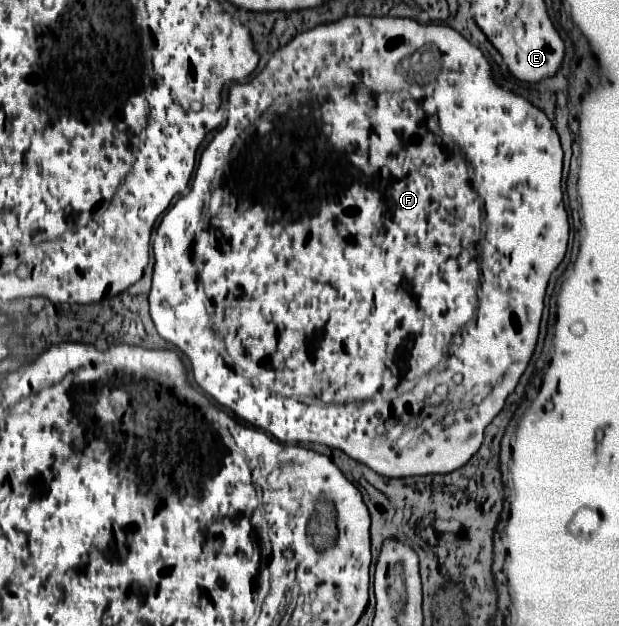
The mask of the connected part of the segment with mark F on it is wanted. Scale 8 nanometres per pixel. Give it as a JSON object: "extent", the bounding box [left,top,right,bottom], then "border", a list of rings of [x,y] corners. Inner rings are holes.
{"extent":[148,17,570,477],"border":[[[344,17],[342,21],[316,25],[306,33],[298,33],[298,37],[278,49],[278,53],[272,53],[262,73],[248,83],[234,83],[228,89],[226,125],[218,129],[202,151],[190,191],[166,211],[156,229],[156,263],[148,297],[150,317],[158,335],[188,357],[194,381],[200,389],[236,417],[270,433],[278,441],[320,443],[340,449],[382,477],[446,475],[466,465],[480,449],[486,425],[502,411],[508,395],[526,371],[538,341],[548,279],[566,255],[568,233],[570,223],[562,195],[562,147],[558,133],[550,119],[530,101],[496,87],[490,77],[490,65],[478,47],[448,25],[422,25],[408,17]],[[424,47],[438,49],[440,53],[430,55],[432,85],[418,85],[422,91],[426,89],[426,93],[432,93],[432,139],[428,115],[422,107],[426,97],[408,97],[406,89],[412,83],[400,73],[400,63]],[[484,221],[488,233],[480,245]],[[452,347],[458,347],[460,355],[450,353],[444,369],[458,381],[458,389],[464,389],[462,401],[458,401],[454,409],[442,409],[442,417],[430,417],[430,421],[426,421],[426,417],[414,413],[414,405],[410,405],[406,397],[398,397],[396,401],[384,399],[394,393],[402,379],[410,377],[410,371],[412,381],[432,373],[446,349]],[[376,437],[380,437],[382,443],[374,447],[372,441]]]}

